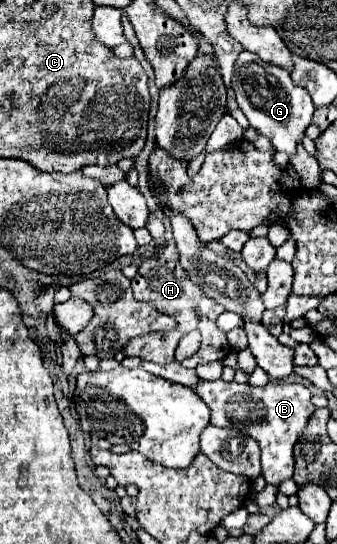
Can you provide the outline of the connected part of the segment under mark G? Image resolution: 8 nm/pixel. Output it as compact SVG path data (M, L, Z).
M240 52L232 72L232 88L236 92L238 106L250 120L250 126L264 134L272 142L274 150L292 156L296 152L296 144L304 138L304 130L308 128L308 122L314 114L310 94L296 86L286 70L264 62L252 52Z

